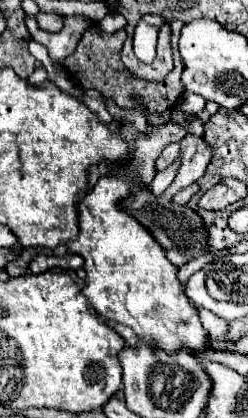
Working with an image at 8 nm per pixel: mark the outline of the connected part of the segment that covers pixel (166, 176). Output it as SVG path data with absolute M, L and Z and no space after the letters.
M180 158L172 164L172 166L168 166L166 170L162 170L162 172L156 172L156 176L154 176L154 182L152 182L152 192L156 194L156 196L160 196L168 186L170 186L170 182L176 178L176 172L178 172L178 168L180 168Z

